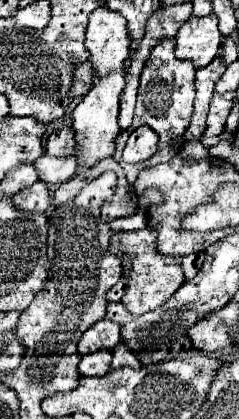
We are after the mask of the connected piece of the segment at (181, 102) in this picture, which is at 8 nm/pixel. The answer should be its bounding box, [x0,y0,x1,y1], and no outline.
[124,40,194,186]

